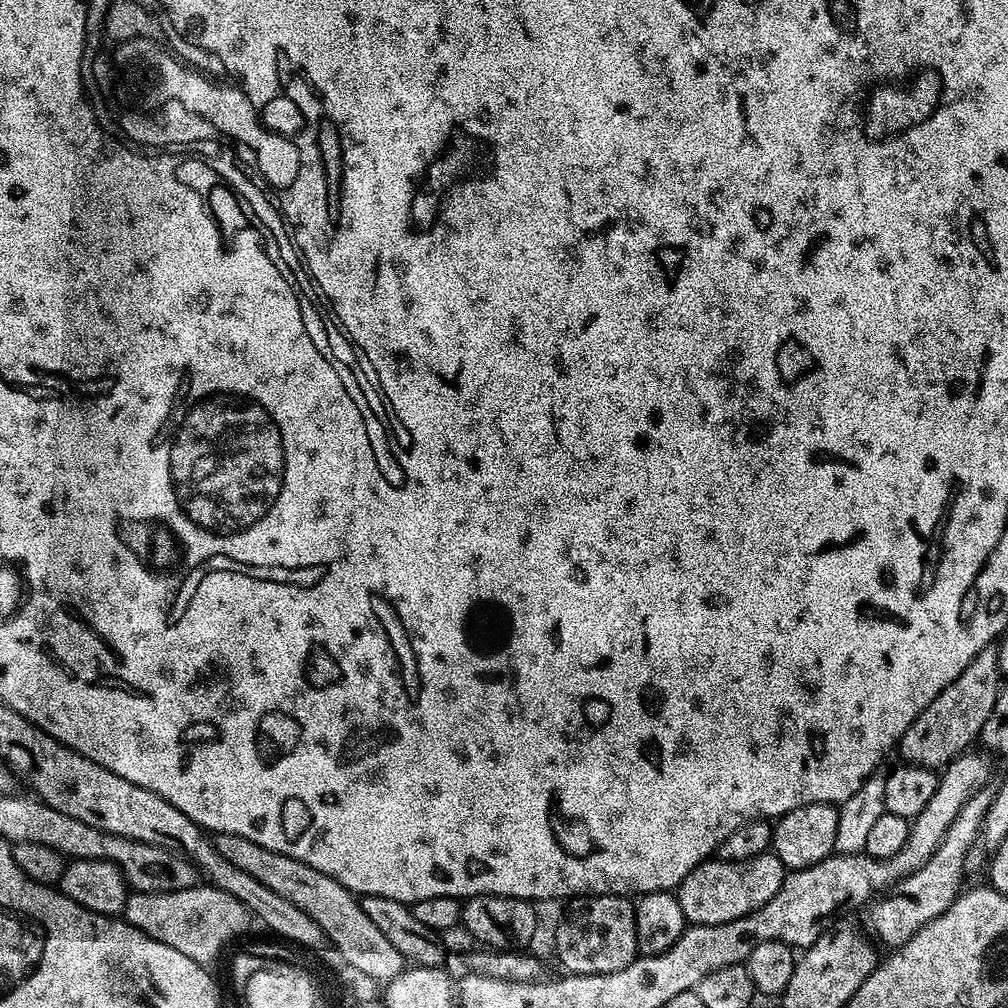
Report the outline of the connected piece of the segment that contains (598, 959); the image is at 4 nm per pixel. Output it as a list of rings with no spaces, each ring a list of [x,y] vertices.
[[[584,894],[571,901],[572,909],[556,936],[560,958],[572,974],[581,972],[617,972],[631,964],[638,955],[636,947],[636,904],[624,894]]]

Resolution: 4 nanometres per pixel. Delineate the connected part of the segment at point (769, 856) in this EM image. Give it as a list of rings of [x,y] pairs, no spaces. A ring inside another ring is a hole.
[[[771,851],[748,860],[726,860],[709,858],[678,886],[678,899],[684,907],[685,921],[692,924],[721,924],[747,916],[756,908],[761,908],[784,885],[786,869],[783,862]]]

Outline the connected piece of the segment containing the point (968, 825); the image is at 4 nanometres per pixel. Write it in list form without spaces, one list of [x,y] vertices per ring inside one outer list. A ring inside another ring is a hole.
[[[988,790],[973,792],[971,798],[958,810],[954,822],[950,822],[938,850],[934,850],[932,857],[921,868],[896,881],[887,893],[888,900],[877,899],[867,909],[868,916],[872,919],[873,930],[880,935],[882,943],[889,944],[887,946],[889,949],[895,950],[901,944],[905,944],[922,925],[940,916],[956,901],[956,897],[962,891],[960,882],[964,878],[968,855],[971,854],[972,848],[974,852],[977,847],[980,827],[984,824],[986,810],[992,798],[993,793]]]

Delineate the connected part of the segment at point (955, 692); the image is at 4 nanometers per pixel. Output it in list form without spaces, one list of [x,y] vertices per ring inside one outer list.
[[[986,646],[973,658],[970,666],[966,666],[966,670],[962,670],[954,682],[947,684],[938,698],[934,698],[930,706],[926,706],[926,710],[922,710],[922,714],[918,714],[916,721],[908,727],[898,745],[898,752],[904,755],[901,757],[925,766],[944,766],[955,760],[984,729],[985,722],[994,710],[994,702],[1000,697],[1000,679],[1002,673],[997,649]]]

